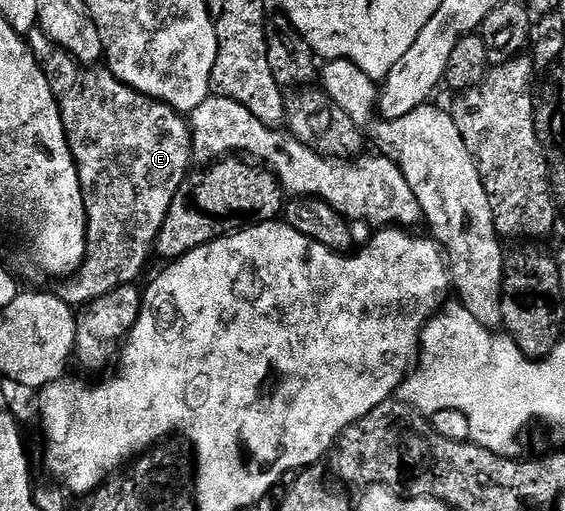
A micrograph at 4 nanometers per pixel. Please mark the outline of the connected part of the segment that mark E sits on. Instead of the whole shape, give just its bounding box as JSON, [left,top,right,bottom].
[28,28,194,303]

